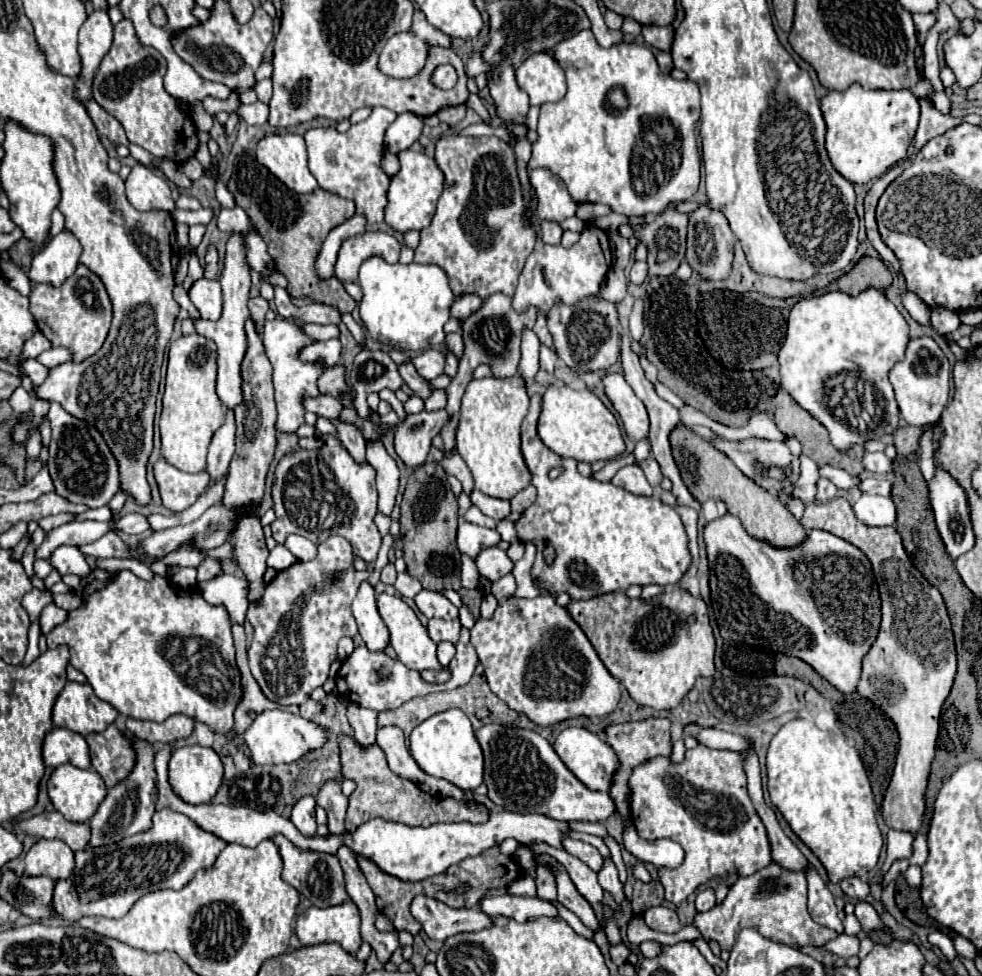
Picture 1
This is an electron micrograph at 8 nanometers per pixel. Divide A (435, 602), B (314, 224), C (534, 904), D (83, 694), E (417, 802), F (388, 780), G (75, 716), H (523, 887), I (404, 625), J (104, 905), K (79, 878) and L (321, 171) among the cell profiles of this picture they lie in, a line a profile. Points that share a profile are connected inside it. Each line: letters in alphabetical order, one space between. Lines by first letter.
A
B
C
D G
E F
H
I
J K
L

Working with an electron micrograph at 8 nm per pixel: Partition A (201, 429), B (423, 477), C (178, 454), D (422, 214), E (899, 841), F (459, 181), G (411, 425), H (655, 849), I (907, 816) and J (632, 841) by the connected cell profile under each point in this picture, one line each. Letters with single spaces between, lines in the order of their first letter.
A C
B
D
E
F
G
H J
I

